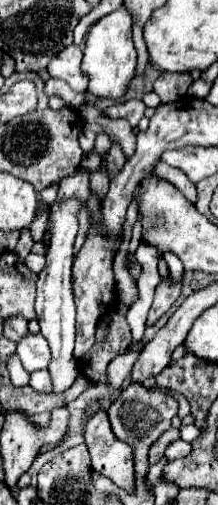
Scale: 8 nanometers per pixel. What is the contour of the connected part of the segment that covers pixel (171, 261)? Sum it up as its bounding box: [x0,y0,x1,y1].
[162,251,184,277]

